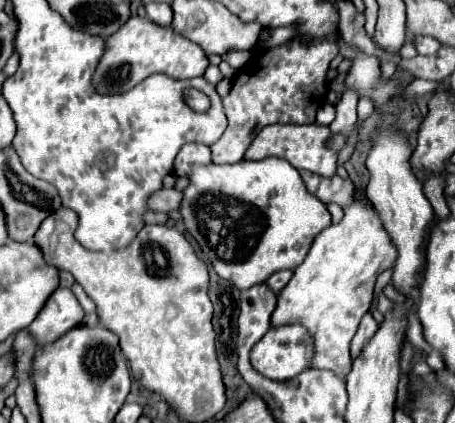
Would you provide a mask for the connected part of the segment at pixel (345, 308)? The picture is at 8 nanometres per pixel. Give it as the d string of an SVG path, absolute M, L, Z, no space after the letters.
M355 191L353 201L343 207L343 219L315 237L305 261L293 271L287 289L277 297L279 301L271 321L273 325L299 323L315 335L315 357L311 367L329 369L339 377L349 373L349 345L363 313L369 311L375 279L383 271L395 267L397 249L391 243L375 207L361 191Z

